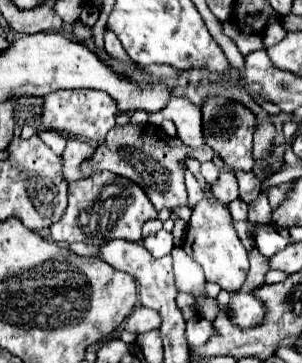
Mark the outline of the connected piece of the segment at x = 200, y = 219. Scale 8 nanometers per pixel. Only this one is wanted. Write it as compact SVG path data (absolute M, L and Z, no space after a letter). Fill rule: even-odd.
M204 197L192 211L183 249L196 263L202 265L206 281L218 283L224 291L238 291L248 275L248 253L232 227L228 205L222 205L214 197Z

